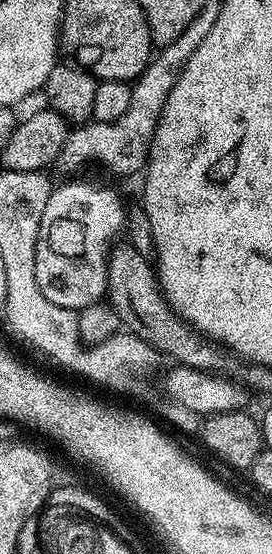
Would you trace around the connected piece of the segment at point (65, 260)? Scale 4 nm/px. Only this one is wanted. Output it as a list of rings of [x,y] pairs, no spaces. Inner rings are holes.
[[[70,181],[59,189],[51,188],[36,239],[36,283],[40,283],[40,291],[65,309],[81,311],[99,304],[108,293],[106,269],[114,236],[121,229],[123,232],[127,221],[128,209],[122,206],[121,195],[106,185]]]

